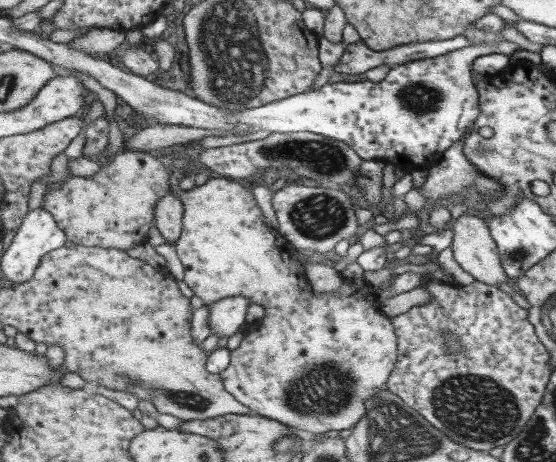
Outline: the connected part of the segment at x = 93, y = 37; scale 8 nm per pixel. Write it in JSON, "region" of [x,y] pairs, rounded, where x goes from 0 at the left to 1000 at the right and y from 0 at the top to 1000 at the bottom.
{"region":[[[164,63],[151,78],[124,91],[133,106],[155,113],[176,128],[200,130],[196,113],[228,91],[225,67]]]}

